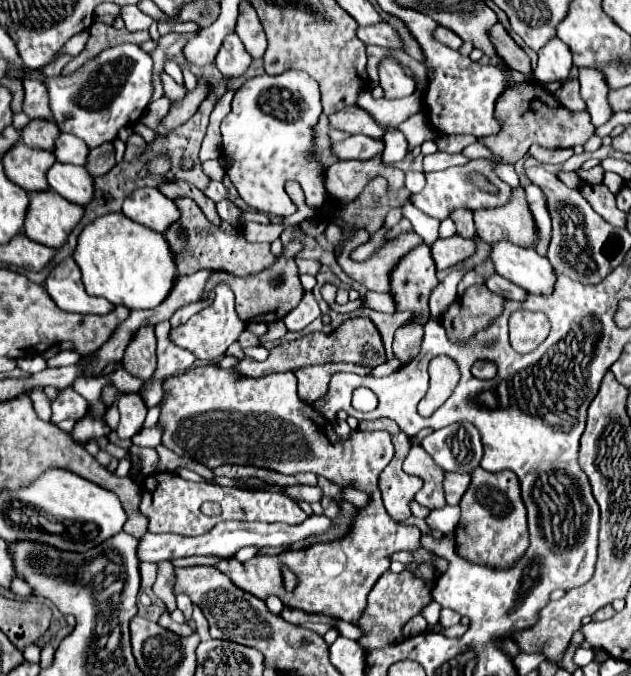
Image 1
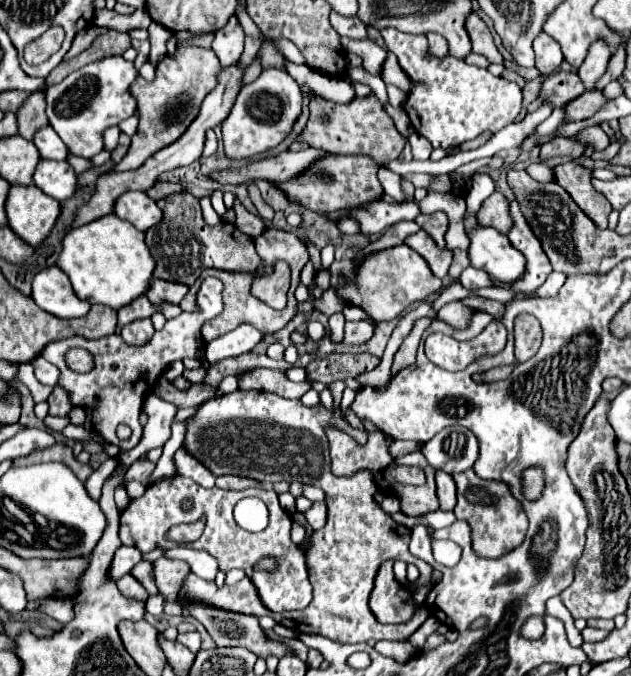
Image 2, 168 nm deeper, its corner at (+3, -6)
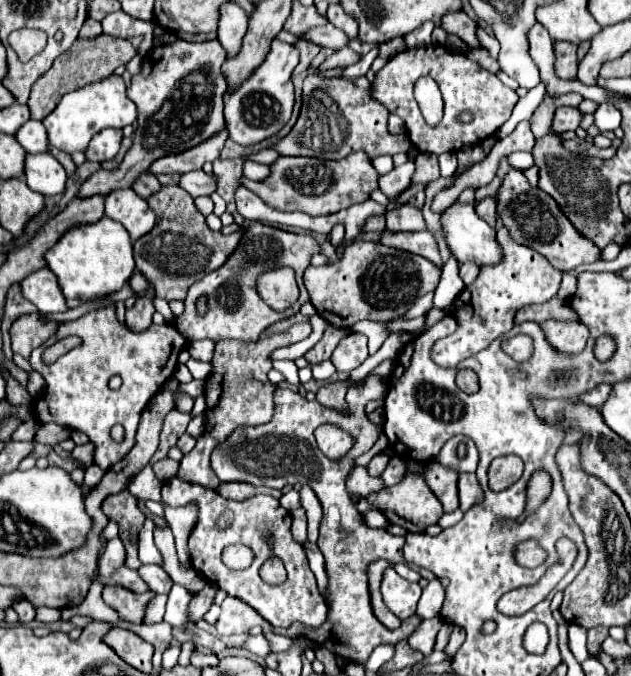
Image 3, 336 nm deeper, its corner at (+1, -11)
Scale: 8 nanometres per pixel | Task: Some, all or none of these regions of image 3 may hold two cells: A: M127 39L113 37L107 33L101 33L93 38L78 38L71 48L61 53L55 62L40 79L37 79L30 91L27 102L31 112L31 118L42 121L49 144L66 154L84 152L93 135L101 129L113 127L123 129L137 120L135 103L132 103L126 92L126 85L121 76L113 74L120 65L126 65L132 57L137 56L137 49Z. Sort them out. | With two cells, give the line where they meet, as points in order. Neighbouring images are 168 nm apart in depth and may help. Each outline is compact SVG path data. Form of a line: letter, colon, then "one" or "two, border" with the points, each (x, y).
A: two, border (114, 74), (67, 92), (42, 122)

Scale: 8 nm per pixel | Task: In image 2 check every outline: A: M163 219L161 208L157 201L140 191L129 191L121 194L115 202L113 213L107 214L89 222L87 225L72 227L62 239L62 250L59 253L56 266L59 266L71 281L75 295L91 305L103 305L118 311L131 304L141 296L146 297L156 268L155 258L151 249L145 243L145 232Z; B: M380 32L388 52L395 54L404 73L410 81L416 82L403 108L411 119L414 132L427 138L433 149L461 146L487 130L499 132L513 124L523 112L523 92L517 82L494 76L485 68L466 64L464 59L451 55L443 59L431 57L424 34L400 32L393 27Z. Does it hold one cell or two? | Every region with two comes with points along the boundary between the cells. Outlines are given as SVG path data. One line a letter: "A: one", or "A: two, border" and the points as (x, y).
A: two, border (113, 213), (129, 222), (144, 232)
B: one

